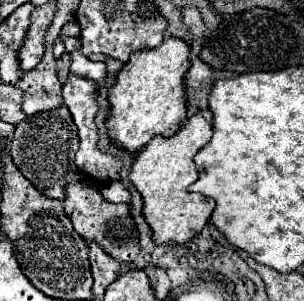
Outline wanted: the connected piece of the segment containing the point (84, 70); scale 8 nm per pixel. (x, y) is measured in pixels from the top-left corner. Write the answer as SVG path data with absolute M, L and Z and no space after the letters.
M72 51L70 59L72 59L72 65L70 65L70 73L72 75L80 75L80 77L96 81L96 83L100 83L100 81L106 79L106 65L104 63L90 61L80 51Z

